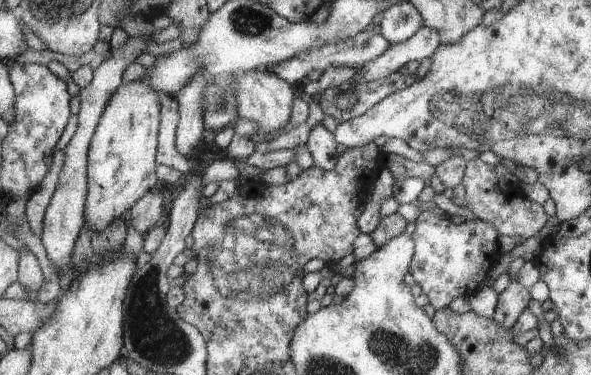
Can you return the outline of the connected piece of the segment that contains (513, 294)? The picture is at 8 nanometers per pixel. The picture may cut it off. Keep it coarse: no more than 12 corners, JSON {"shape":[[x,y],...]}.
{"shape":[[518,280],[498,295],[493,320],[511,328],[528,308],[530,290]]}

